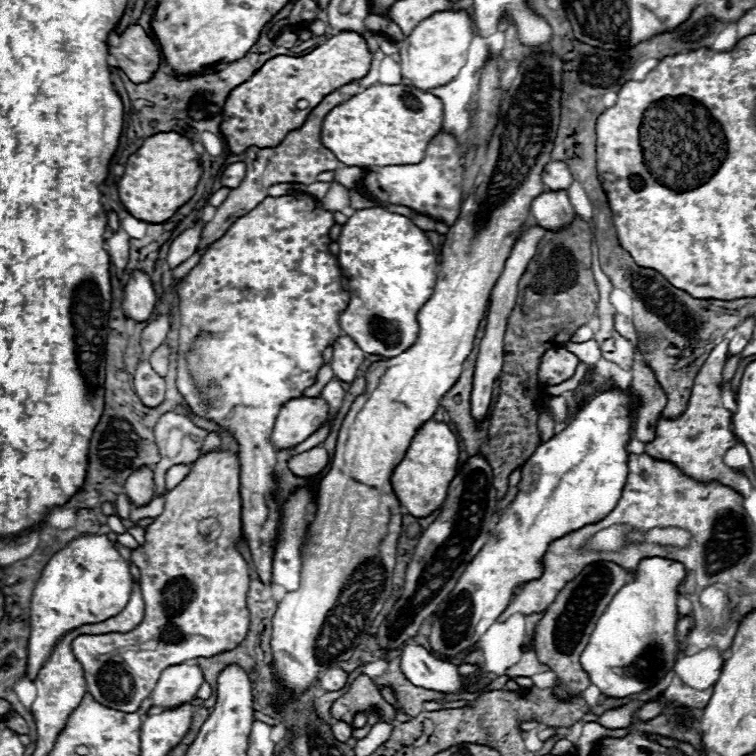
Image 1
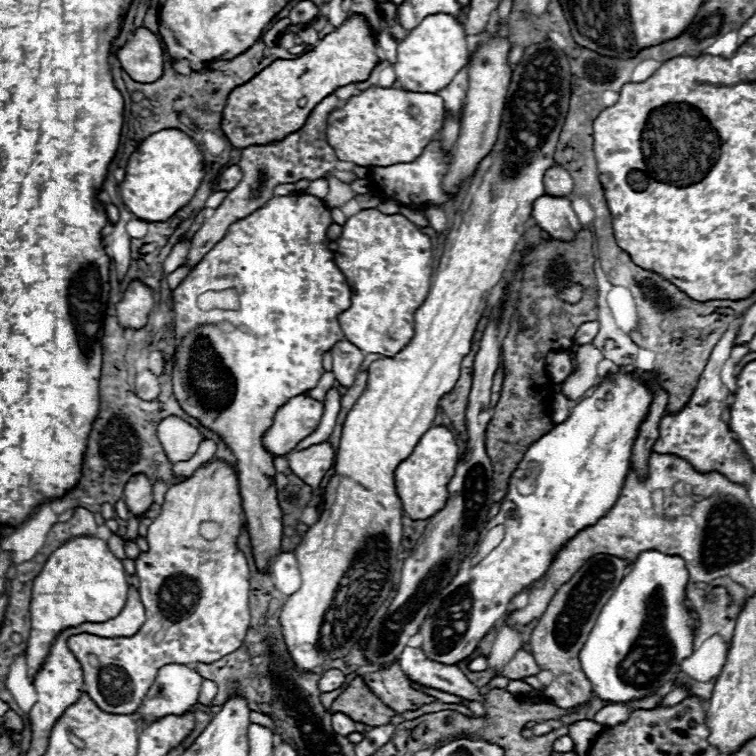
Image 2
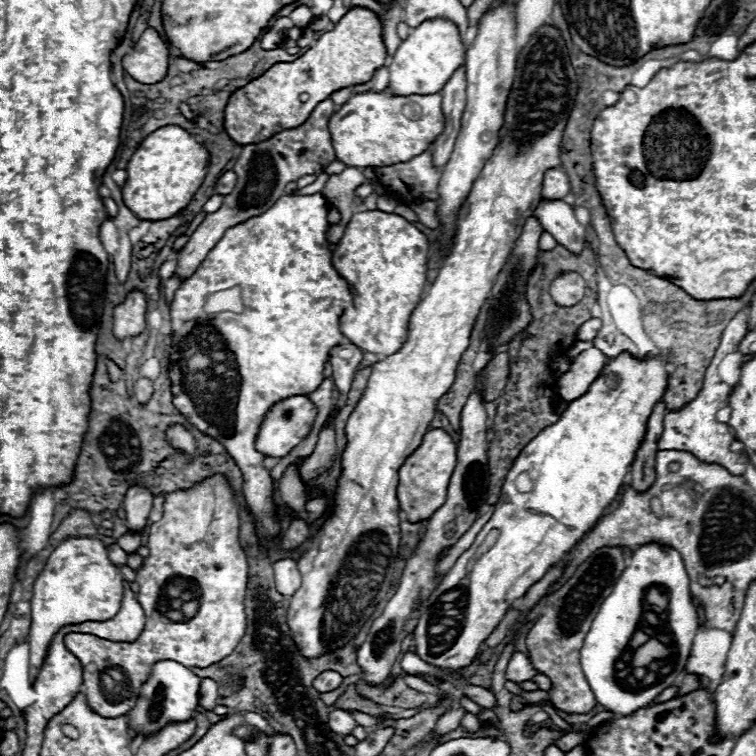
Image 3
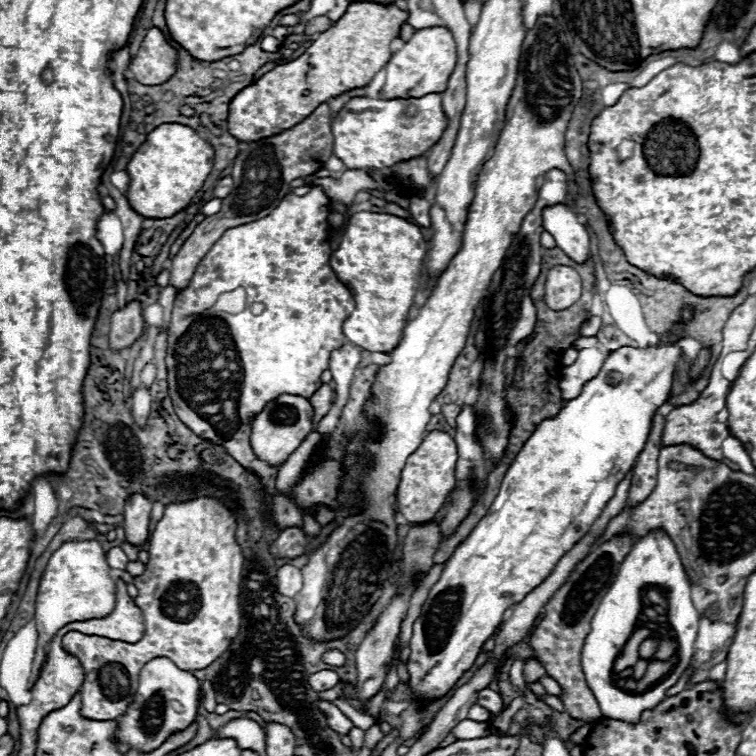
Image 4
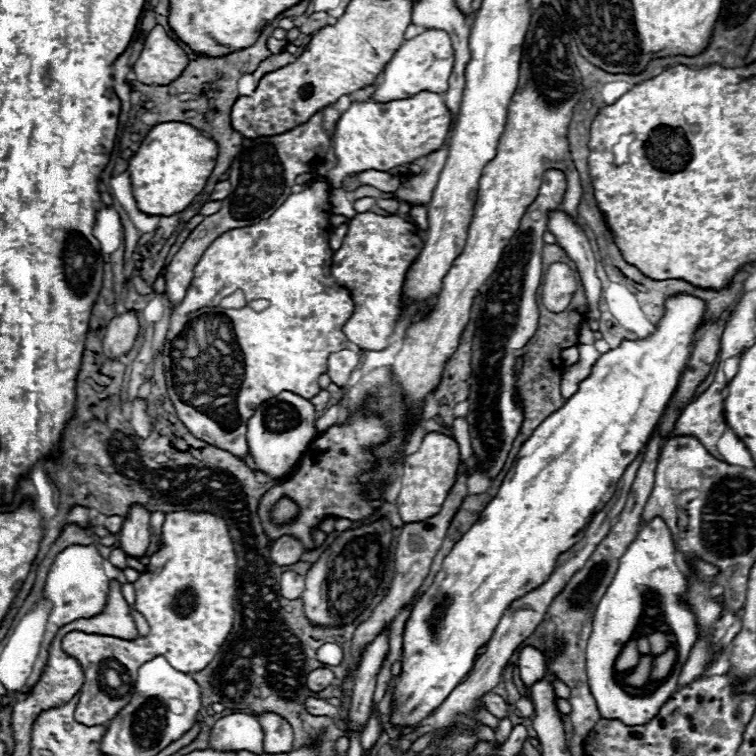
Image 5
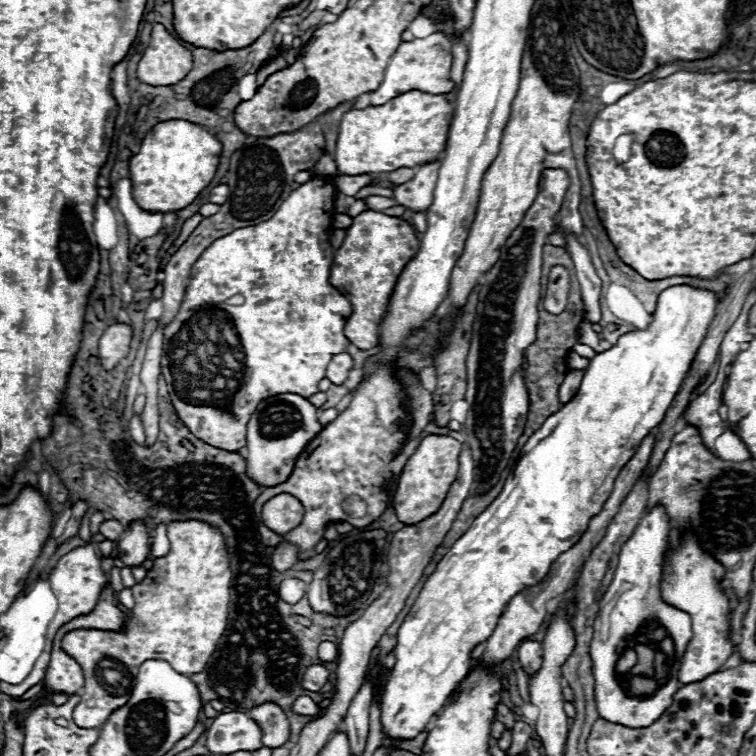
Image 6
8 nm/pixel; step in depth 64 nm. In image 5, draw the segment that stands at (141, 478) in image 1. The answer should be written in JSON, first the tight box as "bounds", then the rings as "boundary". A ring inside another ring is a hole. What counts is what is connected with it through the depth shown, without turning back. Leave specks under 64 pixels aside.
{"bounds":[120,504,150,558],"boundary":[[[134,504],[120,530],[120,548],[126,556],[142,558],[150,546],[150,514],[140,504]]]}

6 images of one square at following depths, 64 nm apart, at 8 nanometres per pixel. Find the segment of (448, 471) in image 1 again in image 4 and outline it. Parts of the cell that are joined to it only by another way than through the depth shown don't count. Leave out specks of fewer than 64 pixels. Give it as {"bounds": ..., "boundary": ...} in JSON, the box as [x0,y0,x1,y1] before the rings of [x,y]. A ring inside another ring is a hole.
{"bounds":[396,430,458,524],"boundary":[[[440,430],[428,432],[420,448],[416,448],[416,452],[408,456],[406,466],[402,468],[396,498],[398,498],[398,512],[410,524],[432,520],[440,512],[450,490],[456,486],[456,460],[458,460],[456,442],[446,432]]]}

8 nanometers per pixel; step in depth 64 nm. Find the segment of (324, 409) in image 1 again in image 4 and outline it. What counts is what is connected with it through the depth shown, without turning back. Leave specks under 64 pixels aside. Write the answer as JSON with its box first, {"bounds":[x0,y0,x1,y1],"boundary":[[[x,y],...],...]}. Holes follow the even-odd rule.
{"bounds":[250,394,314,468],"boundary":[[[282,394],[276,400],[268,402],[260,414],[252,420],[252,434],[250,444],[258,460],[268,462],[274,468],[280,468],[288,456],[306,440],[306,436],[312,432],[312,416],[314,408],[308,402],[308,398],[294,396],[294,394]]]}

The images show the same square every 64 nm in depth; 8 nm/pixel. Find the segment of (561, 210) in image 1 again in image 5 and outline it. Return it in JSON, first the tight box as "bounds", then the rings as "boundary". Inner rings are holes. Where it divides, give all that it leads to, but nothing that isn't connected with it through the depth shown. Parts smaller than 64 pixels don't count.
{"bounds":[548,210,602,320],"boundary":[[[560,210],[550,212],[550,220],[548,220],[548,230],[556,236],[560,248],[566,250],[566,254],[574,260],[580,282],[584,286],[584,294],[590,302],[588,308],[588,318],[598,320],[600,318],[600,310],[598,310],[598,300],[602,296],[602,288],[600,288],[600,280],[596,276],[596,262],[594,262],[594,254],[590,248],[590,242],[584,234],[584,230],[572,222],[572,218]]]}

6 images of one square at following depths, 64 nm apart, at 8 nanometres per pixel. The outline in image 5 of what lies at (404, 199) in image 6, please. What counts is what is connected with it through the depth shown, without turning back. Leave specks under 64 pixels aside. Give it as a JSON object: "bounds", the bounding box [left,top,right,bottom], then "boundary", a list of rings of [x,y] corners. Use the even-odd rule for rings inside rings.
{"bounds":[394,142,448,204],"boundary":[[[448,142],[440,150],[428,154],[424,158],[422,172],[406,180],[394,194],[408,204],[428,204],[432,198],[432,190],[436,188],[440,170],[446,162],[446,156],[448,156]]]}

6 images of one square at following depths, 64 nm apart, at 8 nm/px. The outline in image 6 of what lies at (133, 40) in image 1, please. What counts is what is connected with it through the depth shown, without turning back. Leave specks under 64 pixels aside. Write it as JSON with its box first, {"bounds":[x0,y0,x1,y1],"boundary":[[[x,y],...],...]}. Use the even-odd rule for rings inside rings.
{"bounds":[136,24,192,86],"boundary":[[[154,24],[150,44],[138,62],[136,76],[150,86],[172,86],[190,72],[192,60],[188,48],[184,48],[162,24]]]}

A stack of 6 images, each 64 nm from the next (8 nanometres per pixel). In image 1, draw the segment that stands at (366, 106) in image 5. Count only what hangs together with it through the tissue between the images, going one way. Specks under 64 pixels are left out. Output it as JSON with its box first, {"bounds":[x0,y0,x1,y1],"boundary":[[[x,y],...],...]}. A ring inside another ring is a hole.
{"bounds":[322,84,442,166],"boundary":[[[374,84],[328,112],[322,124],[322,144],[346,166],[416,164],[424,158],[428,142],[442,130],[442,100],[410,86]]]}

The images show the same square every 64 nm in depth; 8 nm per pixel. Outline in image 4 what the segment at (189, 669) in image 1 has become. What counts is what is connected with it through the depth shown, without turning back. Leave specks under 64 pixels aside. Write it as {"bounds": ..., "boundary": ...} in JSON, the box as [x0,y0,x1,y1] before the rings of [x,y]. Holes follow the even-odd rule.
{"bounds":[116,658,200,752],"boundary":[[[154,658],[140,670],[138,690],[134,702],[128,706],[128,712],[116,718],[116,740],[124,752],[152,752],[160,748],[168,736],[188,728],[196,720],[198,702],[200,680],[192,672],[176,668],[168,658]]]}

